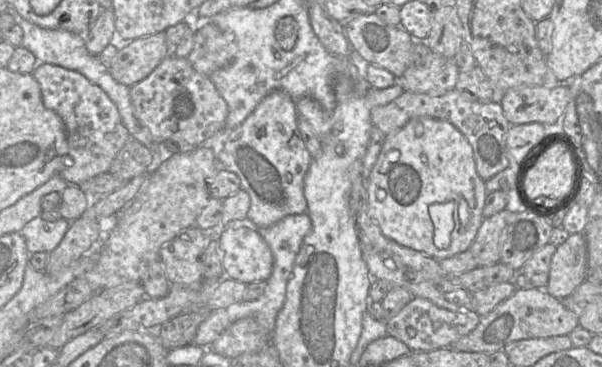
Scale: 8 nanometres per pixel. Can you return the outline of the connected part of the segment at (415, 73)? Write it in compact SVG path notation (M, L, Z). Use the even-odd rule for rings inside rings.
M430 52L422 65L412 64L395 84L404 91L442 96L455 88L459 73L454 58Z

